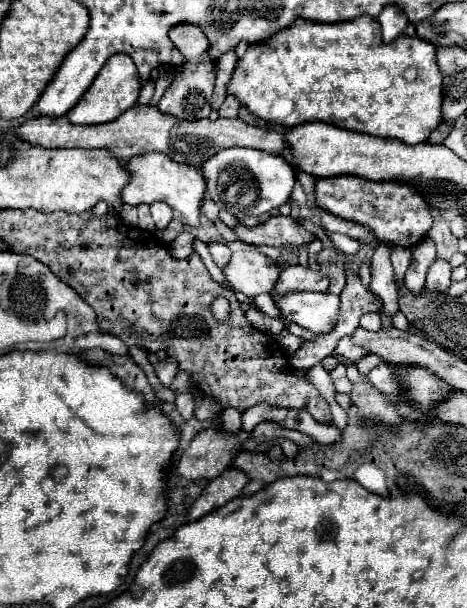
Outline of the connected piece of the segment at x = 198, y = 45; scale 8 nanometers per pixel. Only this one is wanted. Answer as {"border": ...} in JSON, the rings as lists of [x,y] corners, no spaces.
{"border":[[[178,25],[170,31],[170,39],[174,47],[186,57],[186,65],[178,69],[172,85],[166,89],[164,97],[158,103],[158,109],[162,113],[180,117],[180,119],[206,119],[210,115],[210,97],[214,89],[214,77],[216,77],[216,65],[212,65],[208,57],[208,39],[204,31],[196,25]]]}

